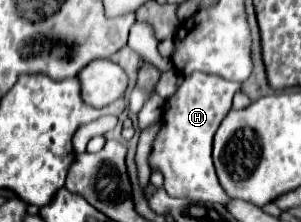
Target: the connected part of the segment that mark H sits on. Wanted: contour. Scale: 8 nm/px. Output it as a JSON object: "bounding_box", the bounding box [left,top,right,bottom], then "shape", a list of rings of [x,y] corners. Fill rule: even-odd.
{"bounding_box":[148,73,240,203],"shape":[[[192,73],[184,75],[176,93],[164,103],[162,125],[154,137],[148,165],[152,171],[164,175],[164,189],[172,197],[204,199],[226,203],[230,197],[220,187],[212,165],[212,137],[232,107],[232,97],[240,89],[240,83],[220,79],[218,75]]]}

